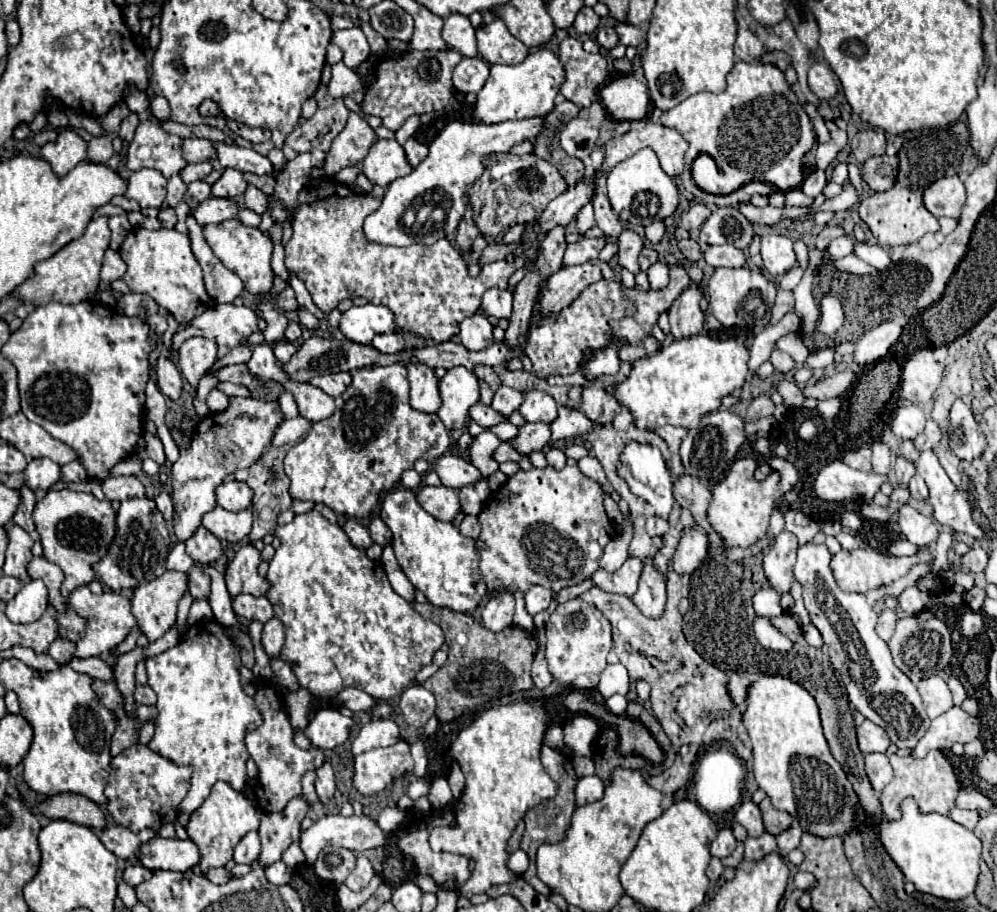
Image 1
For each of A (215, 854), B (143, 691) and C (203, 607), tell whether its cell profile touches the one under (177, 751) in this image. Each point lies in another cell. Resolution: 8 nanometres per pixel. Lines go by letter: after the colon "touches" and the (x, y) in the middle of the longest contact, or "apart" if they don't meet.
A: touches (224, 782)
B: touches (154, 692)
C: touches (200, 620)

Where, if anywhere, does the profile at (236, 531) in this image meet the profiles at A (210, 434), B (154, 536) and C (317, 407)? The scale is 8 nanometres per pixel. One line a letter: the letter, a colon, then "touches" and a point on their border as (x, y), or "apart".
A: touches (204, 514)
B: apart
C: apart

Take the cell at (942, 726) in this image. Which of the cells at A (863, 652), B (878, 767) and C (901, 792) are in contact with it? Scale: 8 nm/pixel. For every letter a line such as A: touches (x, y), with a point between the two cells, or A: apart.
A: touches (922, 735)
B: apart
C: touches (927, 752)

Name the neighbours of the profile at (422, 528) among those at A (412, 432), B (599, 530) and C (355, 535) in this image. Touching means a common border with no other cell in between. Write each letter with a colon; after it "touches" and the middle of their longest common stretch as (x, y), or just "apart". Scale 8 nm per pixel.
A: touches (383, 495)
B: touches (479, 568)
C: apart

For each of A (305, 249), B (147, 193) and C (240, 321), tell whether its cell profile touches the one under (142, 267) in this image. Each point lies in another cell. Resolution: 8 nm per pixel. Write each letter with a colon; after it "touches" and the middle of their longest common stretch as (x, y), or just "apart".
A: apart
B: apart
C: touches (198, 315)

